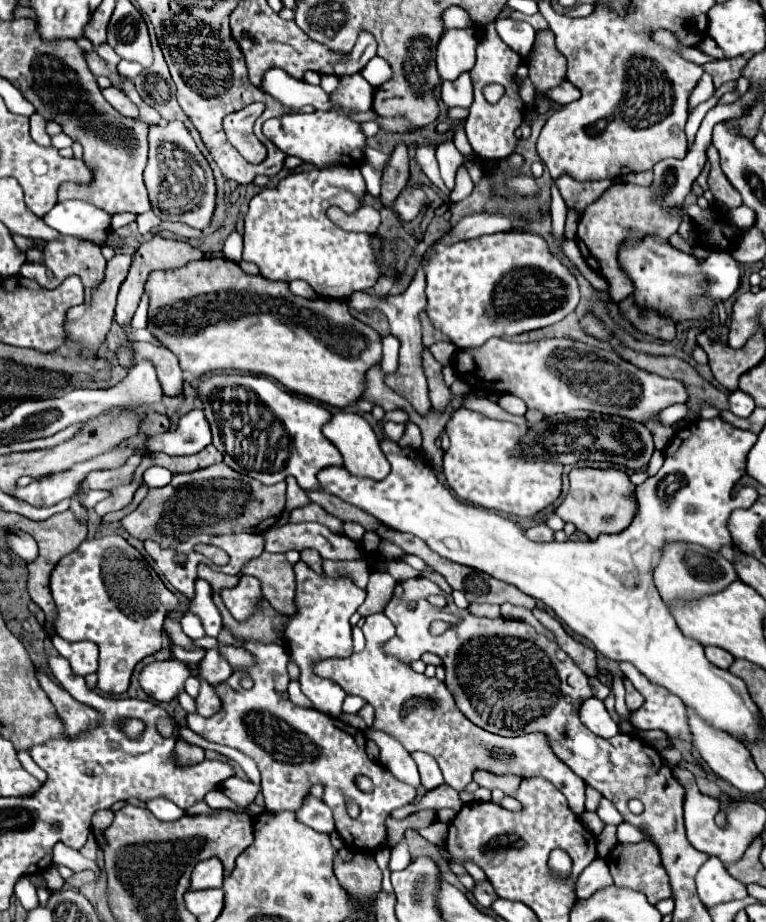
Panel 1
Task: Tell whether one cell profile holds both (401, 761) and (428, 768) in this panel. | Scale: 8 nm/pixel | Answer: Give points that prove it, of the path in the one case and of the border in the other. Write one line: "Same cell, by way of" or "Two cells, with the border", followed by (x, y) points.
Two cells, with the border (410, 753), (410, 757), (412, 757), (412, 759), (416, 762), (416, 765), (418, 765), (418, 771), (420, 772), (420, 779), (422, 785)

